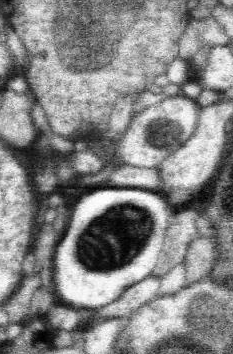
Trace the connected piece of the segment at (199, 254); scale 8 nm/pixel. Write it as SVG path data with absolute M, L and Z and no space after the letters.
M197 235L189 244L184 263L186 270L185 286L198 282L213 270L216 265L217 244L213 237Z

